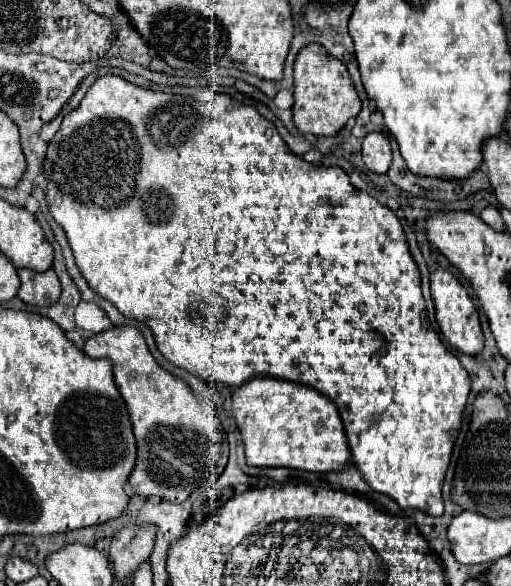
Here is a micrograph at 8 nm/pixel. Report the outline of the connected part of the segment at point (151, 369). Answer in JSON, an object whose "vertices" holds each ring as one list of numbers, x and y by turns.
{"vertices":[[114,327,114,329,102,331,98,335,88,337,82,351,92,359,106,357,114,363,114,383,132,417,132,429,136,433,136,445,138,445,136,467,132,469,132,475,128,477,128,485,132,487,134,493,142,497,154,495,160,499,168,499,172,503,182,503,184,499,188,499,188,495,194,489,198,489,204,483,212,483,222,475,228,461,228,441,220,425,220,419,216,415,214,403,198,401,182,379,162,369,150,355,146,341,138,329]]}

